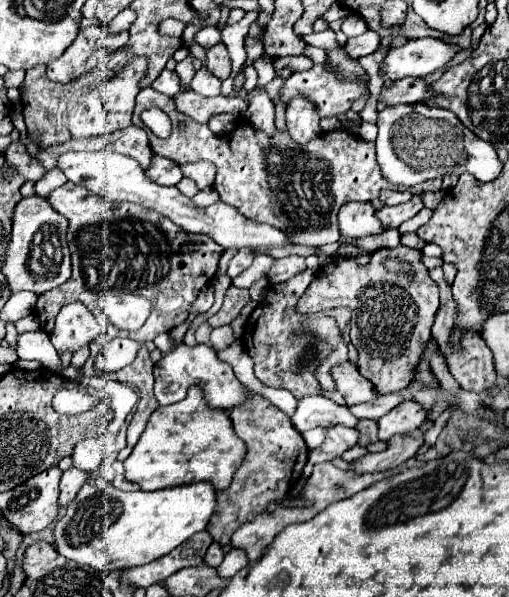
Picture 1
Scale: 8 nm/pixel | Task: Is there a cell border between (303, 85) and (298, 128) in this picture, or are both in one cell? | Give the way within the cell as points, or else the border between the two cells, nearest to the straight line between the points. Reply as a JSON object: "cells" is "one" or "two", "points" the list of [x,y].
{"cells":"two","points":[[287,106],[292,99],[302,97],[302,99],[308,100],[308,103],[311,103],[316,108],[320,119]]}

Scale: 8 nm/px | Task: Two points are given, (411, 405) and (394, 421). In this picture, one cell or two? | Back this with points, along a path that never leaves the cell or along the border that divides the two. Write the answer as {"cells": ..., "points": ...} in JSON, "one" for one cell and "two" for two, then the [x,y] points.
{"cells":"one","points":[[402,413]]}

